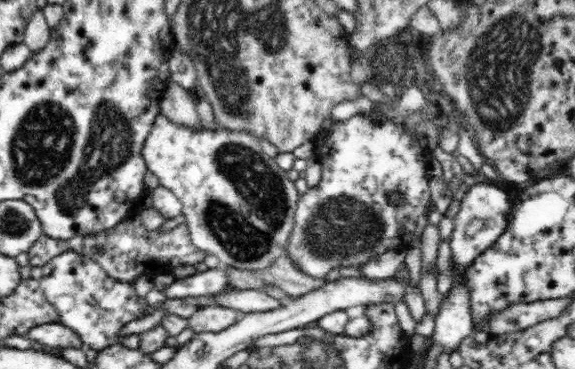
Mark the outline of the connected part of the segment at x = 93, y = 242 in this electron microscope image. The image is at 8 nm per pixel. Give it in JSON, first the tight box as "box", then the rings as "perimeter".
{"box":[27,213,207,283],"perimeter":[[[137,213],[118,222],[105,232],[75,236],[68,240],[53,239],[43,233],[27,252],[30,264],[41,267],[66,250],[76,250],[77,253],[92,258],[111,277],[127,283],[132,283],[139,275],[147,275],[148,278],[153,279],[157,273],[163,273],[165,269],[179,268],[179,265],[185,263],[201,263],[207,256],[207,253],[193,245],[186,223],[181,223],[165,233],[159,230],[146,230]]]}

